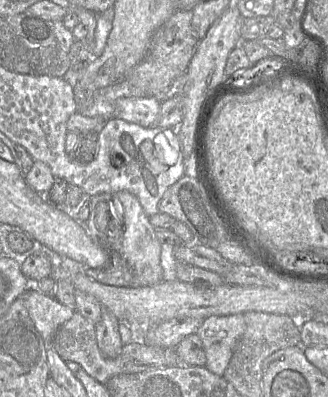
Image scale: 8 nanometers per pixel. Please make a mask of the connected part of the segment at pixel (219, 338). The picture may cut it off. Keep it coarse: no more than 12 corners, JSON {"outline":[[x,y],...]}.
{"outline":[[243,314],[210,316],[197,331],[205,367],[223,376]]}

